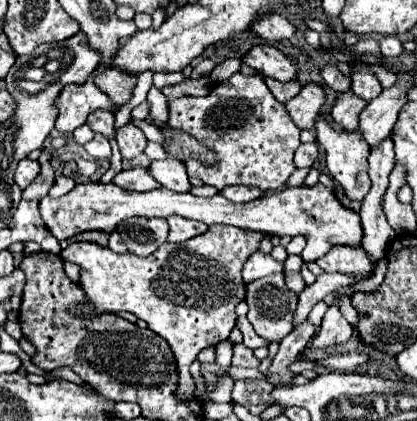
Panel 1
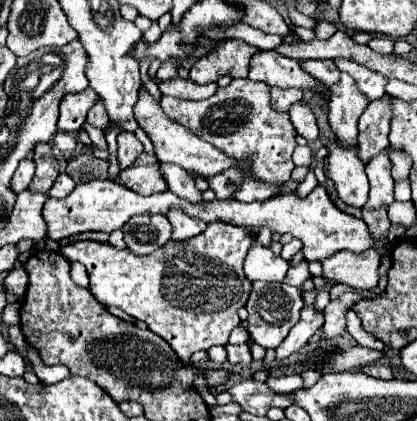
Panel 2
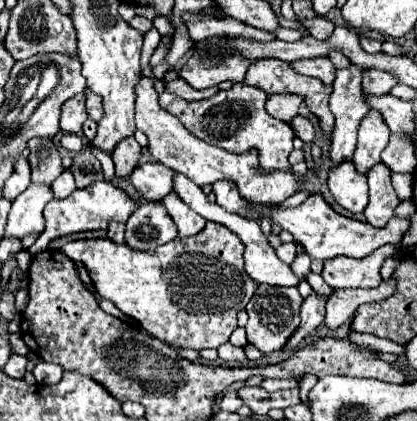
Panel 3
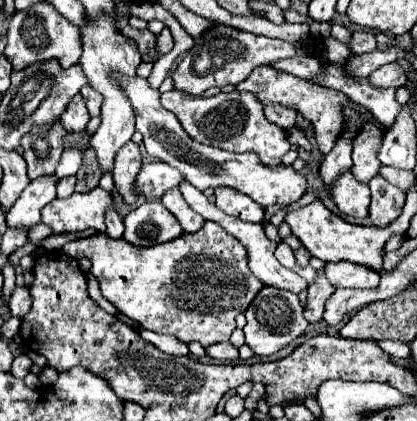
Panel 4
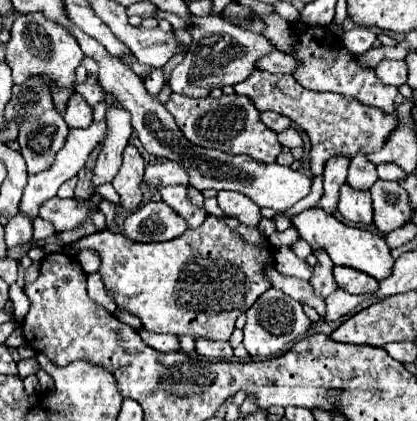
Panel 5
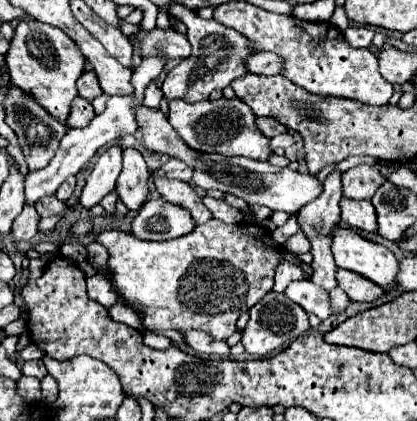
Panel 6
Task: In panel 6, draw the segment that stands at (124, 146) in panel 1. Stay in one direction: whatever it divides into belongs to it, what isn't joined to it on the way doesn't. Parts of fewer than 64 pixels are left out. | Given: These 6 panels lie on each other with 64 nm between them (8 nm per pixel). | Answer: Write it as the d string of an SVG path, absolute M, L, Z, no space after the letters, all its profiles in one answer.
M136 148L124 150L124 166L116 180L116 192L128 210L138 210L148 196L150 172Z

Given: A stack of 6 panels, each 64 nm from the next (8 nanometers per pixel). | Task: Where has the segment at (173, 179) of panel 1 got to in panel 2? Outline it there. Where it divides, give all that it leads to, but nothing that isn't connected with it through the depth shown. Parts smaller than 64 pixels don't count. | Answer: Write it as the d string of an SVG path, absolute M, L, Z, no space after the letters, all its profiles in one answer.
M160 164L160 174L164 176L168 188L180 196L180 198L186 198L190 202L202 202L202 196L200 196L200 190L194 186L194 178L184 172L184 168L176 166L176 164Z

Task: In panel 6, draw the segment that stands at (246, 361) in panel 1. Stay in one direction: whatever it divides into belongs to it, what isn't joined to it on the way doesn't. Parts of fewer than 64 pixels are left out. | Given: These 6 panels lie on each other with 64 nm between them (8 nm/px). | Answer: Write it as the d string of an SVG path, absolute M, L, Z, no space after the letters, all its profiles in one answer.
M188 330L188 332L184 332L184 336L186 336L188 346L190 346L192 350L200 352L200 354L218 356L218 358L226 358L226 356L230 354L230 346L228 346L226 342L218 342L218 340L210 338L208 334L200 332L200 330L198 330L198 332Z

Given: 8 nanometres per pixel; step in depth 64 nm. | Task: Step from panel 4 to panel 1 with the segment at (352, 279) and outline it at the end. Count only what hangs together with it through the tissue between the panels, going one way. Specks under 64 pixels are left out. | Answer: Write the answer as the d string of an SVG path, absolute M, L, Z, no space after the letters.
M348 246L330 248L330 252L320 260L316 260L316 264L324 272L350 272L368 276L372 270L372 262L366 256L366 252L362 248L348 248Z

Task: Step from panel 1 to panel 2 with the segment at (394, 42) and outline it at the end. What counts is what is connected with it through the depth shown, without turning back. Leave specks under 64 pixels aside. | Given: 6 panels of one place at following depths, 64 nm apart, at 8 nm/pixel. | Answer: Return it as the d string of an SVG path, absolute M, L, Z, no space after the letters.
M372 38L368 46L380 54L394 54L394 40L392 38Z

